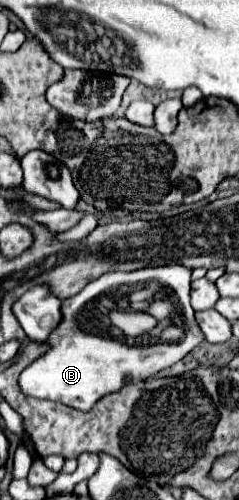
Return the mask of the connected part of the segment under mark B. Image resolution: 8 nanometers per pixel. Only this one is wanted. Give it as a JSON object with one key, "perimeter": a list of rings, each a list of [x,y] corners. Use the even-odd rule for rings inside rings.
{"perimeter":[[[163,265],[163,267],[147,267],[147,269],[137,269],[131,273],[121,273],[121,271],[111,271],[95,279],[93,283],[87,283],[83,291],[77,295],[69,297],[63,301],[63,311],[65,319],[61,321],[61,327],[53,331],[53,337],[49,337],[51,349],[35,359],[19,377],[21,391],[29,397],[37,399],[49,399],[49,401],[59,401],[67,407],[79,409],[79,411],[89,411],[103,395],[119,391],[127,383],[137,383],[145,381],[147,377],[175,365],[181,361],[187,353],[191,353],[205,337],[197,325],[195,311],[190,303],[191,292],[191,269],[181,267],[181,265]],[[147,281],[159,281],[161,285],[169,287],[178,303],[182,307],[184,317],[184,335],[179,343],[157,343],[157,345],[147,345],[147,347],[129,347],[121,341],[115,339],[105,339],[101,335],[91,333],[91,313],[89,309],[95,309],[95,299],[101,297],[103,293],[117,289],[121,285],[133,285],[133,283],[147,283]]]}

